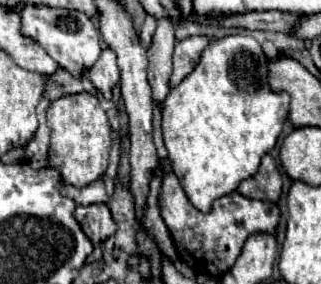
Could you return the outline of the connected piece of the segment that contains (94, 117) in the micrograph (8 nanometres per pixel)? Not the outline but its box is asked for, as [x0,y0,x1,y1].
[47,93,111,187]

